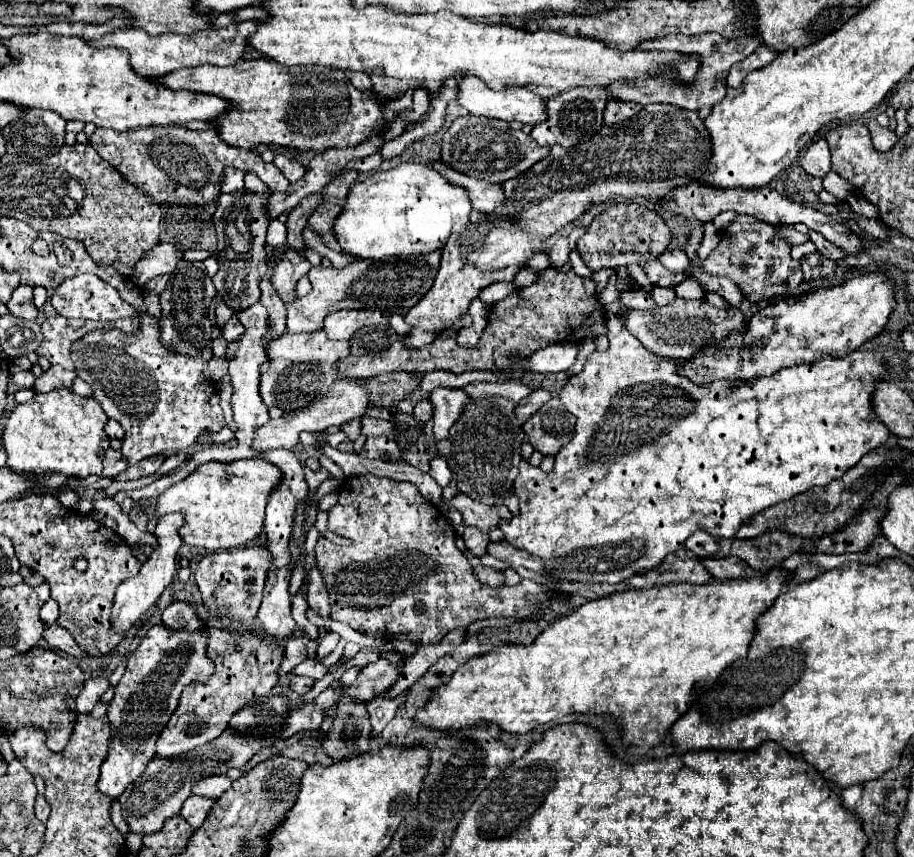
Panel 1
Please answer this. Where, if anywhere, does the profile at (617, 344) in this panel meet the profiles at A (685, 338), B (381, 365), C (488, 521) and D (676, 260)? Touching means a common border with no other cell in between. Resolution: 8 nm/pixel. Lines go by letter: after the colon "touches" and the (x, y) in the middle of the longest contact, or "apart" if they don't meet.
A: touches (636, 336)
B: touches (604, 313)
C: touches (504, 519)
D: apart

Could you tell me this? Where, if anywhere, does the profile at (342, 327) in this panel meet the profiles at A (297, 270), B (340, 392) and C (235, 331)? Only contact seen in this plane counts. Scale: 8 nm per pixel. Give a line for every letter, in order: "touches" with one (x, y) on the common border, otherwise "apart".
A: apart
B: apart
C: apart

